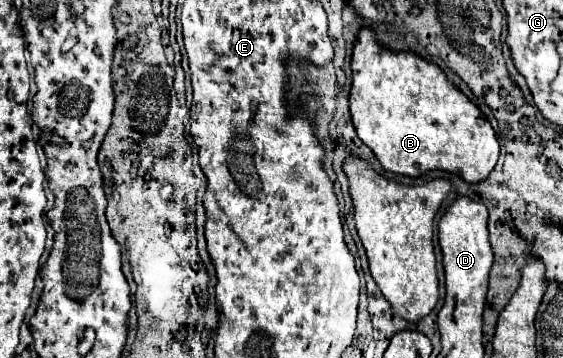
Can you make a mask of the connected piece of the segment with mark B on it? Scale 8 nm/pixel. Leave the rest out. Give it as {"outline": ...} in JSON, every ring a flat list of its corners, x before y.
{"outline":[[361,30,353,48,351,70,353,84,349,108,353,126,361,142,373,150,385,170,409,178,423,176,431,170,443,170,461,176,469,184,477,184,491,174,499,158,499,142,493,126,461,90,449,84,447,76,435,64,415,56,413,52,393,54,375,42,371,30]]}

